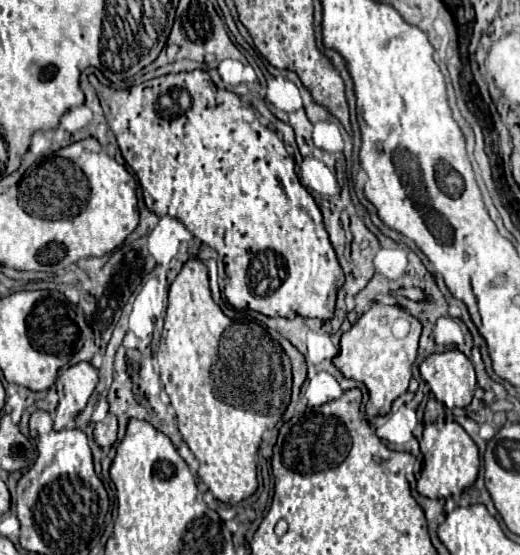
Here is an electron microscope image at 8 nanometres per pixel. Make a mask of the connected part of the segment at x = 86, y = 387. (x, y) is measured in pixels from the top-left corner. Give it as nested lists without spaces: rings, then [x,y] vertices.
[[[79,362],[59,372],[55,383],[59,404],[55,414],[55,430],[63,430],[85,408],[97,386],[97,370],[89,362]]]

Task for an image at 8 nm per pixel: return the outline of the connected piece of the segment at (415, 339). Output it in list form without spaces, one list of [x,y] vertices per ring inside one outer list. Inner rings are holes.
[[[373,304],[355,324],[349,332],[341,336],[341,350],[333,358],[333,364],[341,370],[345,378],[361,380],[369,390],[369,404],[367,410],[371,414],[383,416],[391,410],[391,404],[395,398],[407,392],[407,386],[411,380],[411,368],[417,358],[421,338],[421,322],[413,316],[409,316],[405,310],[397,306],[385,306],[385,304]],[[397,318],[403,318],[409,322],[409,332],[405,336],[395,336],[391,330],[391,322]]]

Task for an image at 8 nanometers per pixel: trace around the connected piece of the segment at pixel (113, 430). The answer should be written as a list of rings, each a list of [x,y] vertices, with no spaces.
[[[107,414],[107,418],[103,422],[95,424],[95,442],[109,450],[117,440],[117,418],[115,414]]]

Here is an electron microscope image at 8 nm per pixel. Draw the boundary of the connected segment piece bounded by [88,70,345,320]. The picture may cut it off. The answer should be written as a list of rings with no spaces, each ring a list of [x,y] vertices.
[[[203,70],[167,74],[161,78],[147,80],[139,86],[119,87],[119,89],[102,85],[93,74],[89,75],[88,79],[96,89],[99,100],[101,100],[105,118],[107,118],[107,122],[109,122],[115,138],[117,138],[117,144],[121,148],[125,162],[133,168],[133,172],[139,178],[145,204],[157,216],[171,216],[171,218],[181,220],[197,240],[201,240],[203,244],[207,244],[213,250],[217,250],[217,254],[221,256],[221,260],[225,264],[225,274],[227,274],[225,276],[225,296],[227,296],[231,306],[235,306],[239,310],[251,308],[251,310],[257,310],[265,316],[283,316],[283,318],[307,316],[307,318],[323,318],[323,320],[333,318],[335,296],[337,296],[337,290],[341,288],[341,284],[345,280],[345,274],[343,274],[343,268],[337,260],[337,254],[329,242],[329,234],[323,226],[321,210],[315,204],[309,190],[299,182],[299,176],[295,172],[295,160],[287,154],[283,140],[259,122],[259,116],[255,114],[255,110],[249,104],[245,104],[237,94],[227,92],[225,88],[217,88],[213,84],[211,76]]]

